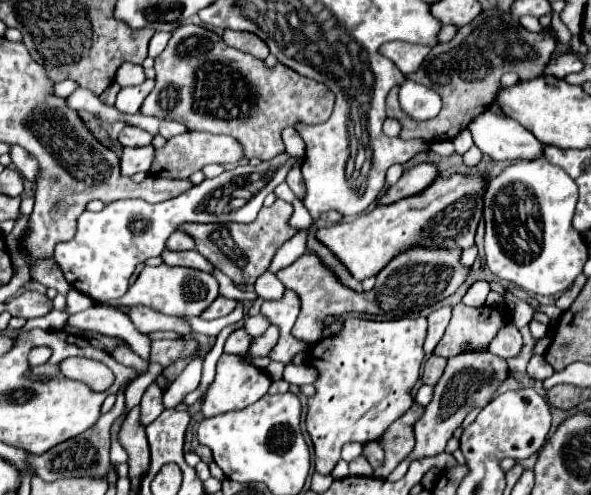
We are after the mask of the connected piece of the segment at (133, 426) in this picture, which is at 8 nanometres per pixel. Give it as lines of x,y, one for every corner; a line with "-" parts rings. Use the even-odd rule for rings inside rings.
134,407
124,419
118,439
130,457
130,477
142,477
150,465
150,449
144,427
138,421
140,407

